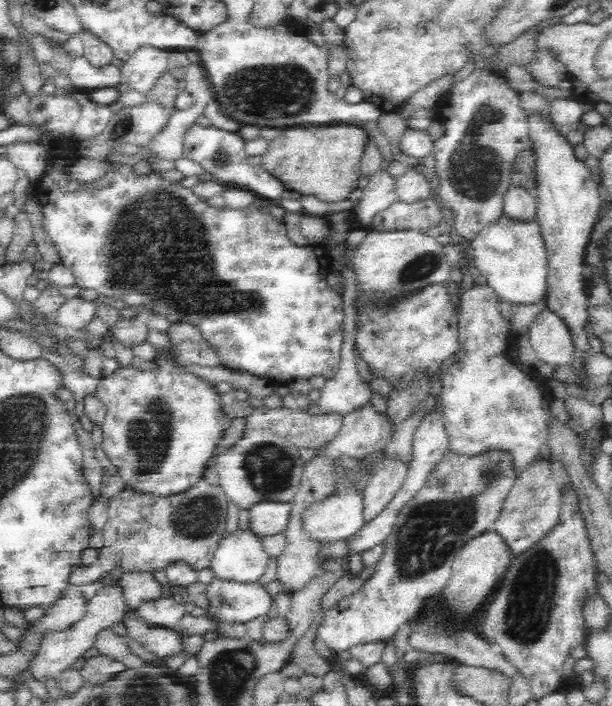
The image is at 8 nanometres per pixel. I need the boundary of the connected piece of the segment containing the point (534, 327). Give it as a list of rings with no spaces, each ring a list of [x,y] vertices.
[[[542,309],[531,322],[529,338],[537,358],[554,370],[570,363],[573,342],[567,324],[550,309]]]

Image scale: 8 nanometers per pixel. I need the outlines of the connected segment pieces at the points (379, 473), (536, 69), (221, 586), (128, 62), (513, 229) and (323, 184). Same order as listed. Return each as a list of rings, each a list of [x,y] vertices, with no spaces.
[[[396,458],[384,462],[374,474],[362,496],[361,522],[368,524],[380,515],[404,484],[407,470]]]
[[[540,47],[525,68],[529,68],[534,80],[545,86],[557,86],[569,74],[568,67],[560,59],[558,51],[554,51],[554,47]]]
[[[215,578],[207,587],[208,597],[210,597],[210,608],[207,609],[209,614],[220,618],[226,622],[246,622],[251,618],[266,614],[272,604],[275,596],[270,594],[267,584],[262,584],[258,580],[250,582],[226,581]]]
[[[144,45],[123,61],[119,82],[128,89],[136,89],[144,94],[166,68],[167,50],[164,47]]]
[[[500,213],[495,221],[481,228],[471,240],[474,267],[488,279],[490,289],[513,303],[543,301],[547,289],[547,250],[535,218],[514,218]]]
[[[331,122],[288,126],[280,128],[279,133],[269,140],[268,150],[260,155],[260,165],[276,175],[286,189],[331,203],[346,199],[357,188],[361,158],[368,139],[361,124]]]

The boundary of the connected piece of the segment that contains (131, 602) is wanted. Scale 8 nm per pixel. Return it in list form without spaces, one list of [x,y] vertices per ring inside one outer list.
[[[130,572],[120,577],[117,586],[128,609],[135,611],[141,604],[164,597],[166,587],[152,573]]]

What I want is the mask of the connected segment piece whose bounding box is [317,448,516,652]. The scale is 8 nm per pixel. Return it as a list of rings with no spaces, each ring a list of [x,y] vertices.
[[[494,448],[462,456],[446,449],[431,466],[422,488],[394,517],[390,534],[372,575],[358,590],[342,596],[317,620],[317,640],[332,651],[346,651],[362,642],[387,642],[400,626],[414,620],[424,602],[448,582],[448,561],[463,543],[491,530],[503,508],[516,474],[515,454]]]

